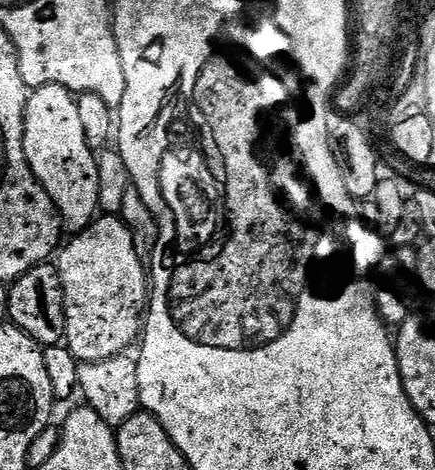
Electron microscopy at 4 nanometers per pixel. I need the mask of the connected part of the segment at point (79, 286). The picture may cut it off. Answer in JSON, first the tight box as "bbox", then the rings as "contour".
{"bbox":[58,216,150,363],"contour":[[[100,216],[79,231],[68,247],[65,245],[59,251],[58,269],[66,312],[64,336],[69,352],[79,363],[106,361],[123,355],[127,346],[141,337],[142,319],[150,301],[150,274],[147,269],[144,271],[144,258],[136,249],[136,237],[133,227],[120,216]]]}

